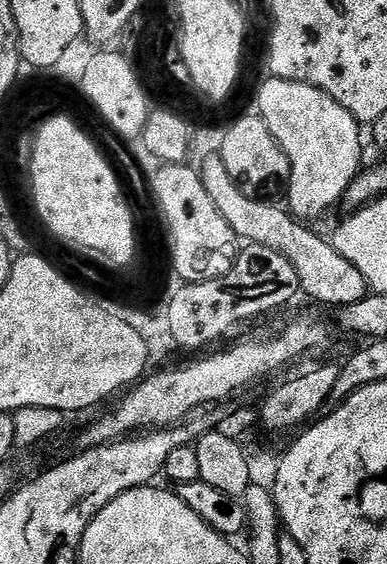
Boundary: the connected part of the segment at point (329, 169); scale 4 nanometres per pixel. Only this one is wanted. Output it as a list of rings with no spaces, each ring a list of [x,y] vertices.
[[[270,76],[257,93],[257,109],[265,126],[291,163],[288,212],[305,223],[342,204],[345,192],[362,168],[362,126],[331,95],[298,81]]]

